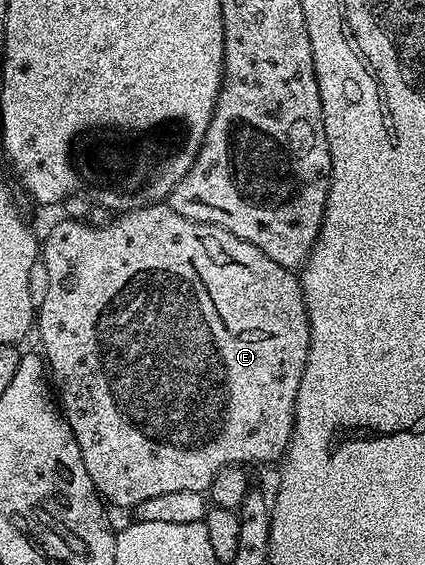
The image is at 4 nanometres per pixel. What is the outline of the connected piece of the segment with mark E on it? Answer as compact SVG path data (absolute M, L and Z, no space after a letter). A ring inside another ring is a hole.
M165 202L133 208L130 212L122 212L112 218L114 220L106 228L96 228L93 222L61 218L61 221L46 234L45 240L43 236L43 243L39 248L39 260L43 268L45 264L45 297L42 300L40 297L39 307L35 312L35 336L37 332L38 338L41 339L42 349L40 348L40 351L43 353L48 371L51 373L52 387L59 397L59 407L65 413L65 420L75 434L75 442L79 442L79 450L83 454L83 466L87 466L87 474L91 474L91 482L97 488L98 496L112 507L114 504L117 508L133 510L138 504L147 502L147 498L156 498L159 494L172 494L174 490L205 492L211 486L215 474L219 474L219 470L224 468L269 464L272 460L277 459L280 461L288 453L289 441L293 439L293 411L297 405L299 382L303 378L305 367L309 361L309 343L311 342L309 315L298 273L294 269L279 266L279 262L267 258L267 254L263 254L263 250L259 250L259 246L251 246L251 242L243 242L243 238L235 238L235 234L231 234L219 226L207 222L195 222L191 218L183 218L183 214L175 214L175 210L171 210L168 203Z

